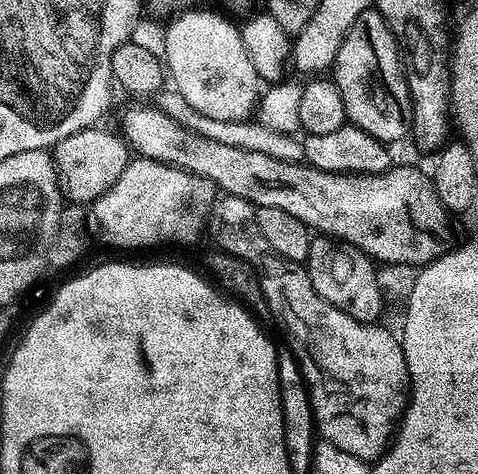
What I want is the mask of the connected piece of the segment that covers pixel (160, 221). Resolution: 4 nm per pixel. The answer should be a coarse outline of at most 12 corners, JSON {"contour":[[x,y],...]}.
{"contour":[[135,156],[92,203],[118,249],[186,241],[215,197],[208,179]]}

